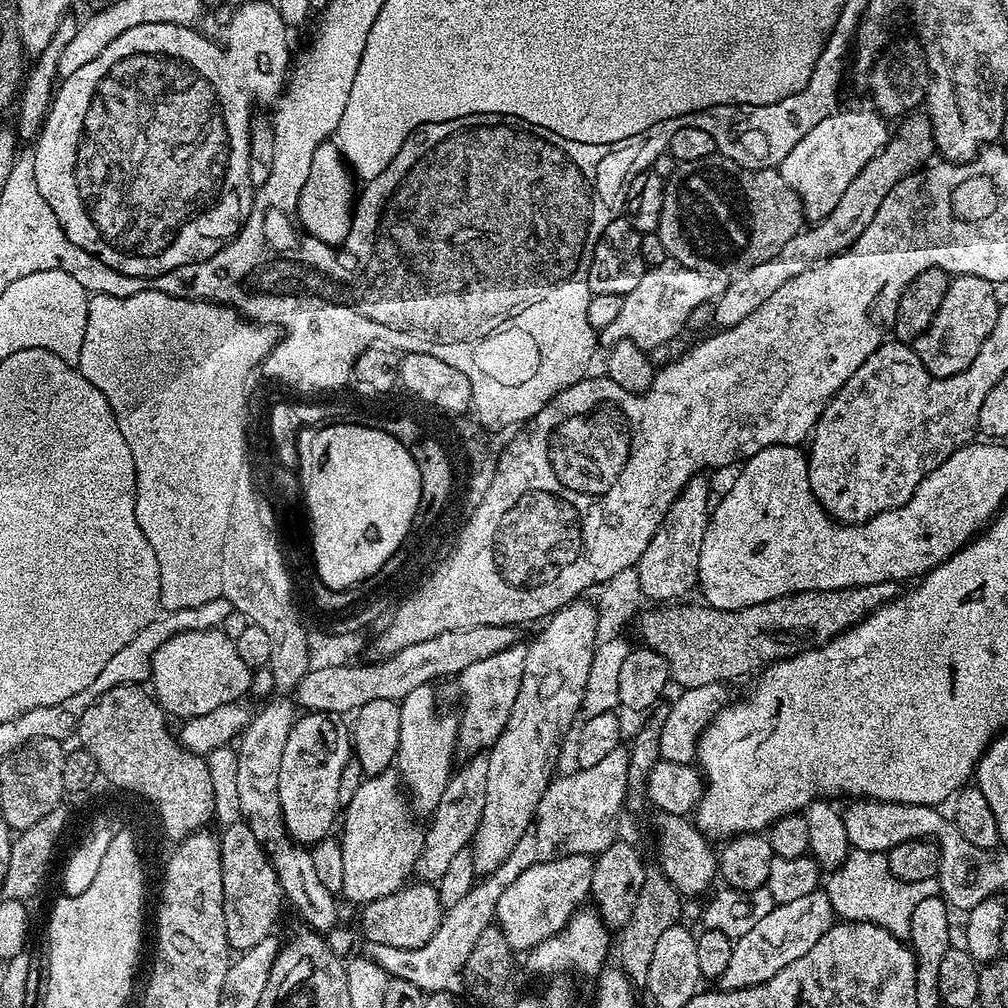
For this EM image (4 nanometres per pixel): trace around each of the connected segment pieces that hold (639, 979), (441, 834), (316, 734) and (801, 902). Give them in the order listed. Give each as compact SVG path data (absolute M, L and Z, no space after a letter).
M650 864L645 867L642 890L638 890L638 902L634 902L634 911L630 913L630 922L619 929L621 972L636 986L644 986L647 982L647 971L650 958L653 957L654 946L670 927L679 925L682 920L682 897L674 885L664 877L659 865Z
M476 754L464 765L457 767L442 790L442 798L423 829L424 845L416 863L415 875L424 882L438 882L450 866L454 854L465 851L476 836L478 822L482 818L482 806L486 806L486 766L488 757Z
M308 712L307 714L301 715L294 727L290 730L290 738L286 738L286 746L283 751L281 760L281 769L278 775L278 796L281 798L282 814L284 815L285 830L288 835L300 846L311 846L319 842L319 840L325 839L329 835L328 832L332 828L332 823L337 823L338 820L338 809L340 803L338 802L338 782L342 779L342 770L346 767L346 762L353 755L352 741L350 739L350 728L347 723L343 724L343 719L337 718L333 713L330 712Z
M824 890L806 894L795 902L773 906L766 918L762 918L747 934L742 934L742 938L734 941L730 963L726 965L726 970L722 970L719 987L729 992L769 980L778 970L794 962L794 958L802 958L802 954L806 954L806 950L810 950L814 942L818 942L818 938L822 938L822 934L826 934L826 930L830 930L837 920L828 893Z

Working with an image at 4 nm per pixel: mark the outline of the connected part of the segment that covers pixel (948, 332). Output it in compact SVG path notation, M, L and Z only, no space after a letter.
M956 276L949 283L946 290L946 298L942 298L942 306L938 306L938 314L934 314L934 322L914 341L914 347L922 366L932 376L953 376L970 366L974 362L974 354L986 342L990 330L994 330L994 322L1000 313L1000 303L996 300L997 285L992 284L986 278L977 276Z

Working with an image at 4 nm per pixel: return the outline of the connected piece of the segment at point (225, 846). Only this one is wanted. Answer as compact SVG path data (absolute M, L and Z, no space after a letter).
M239 822L225 827L219 833L218 839L222 862L226 938L233 949L245 950L257 946L258 942L273 935L272 927L275 926L280 911L285 910L286 901L269 854L258 839L254 838L250 826Z

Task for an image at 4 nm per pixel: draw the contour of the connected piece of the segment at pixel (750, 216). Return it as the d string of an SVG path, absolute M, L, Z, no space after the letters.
M719 154L677 163L664 182L662 214L656 227L667 259L699 272L743 270L760 260L774 258L805 223L806 213L800 199L780 177L775 167L743 168Z

